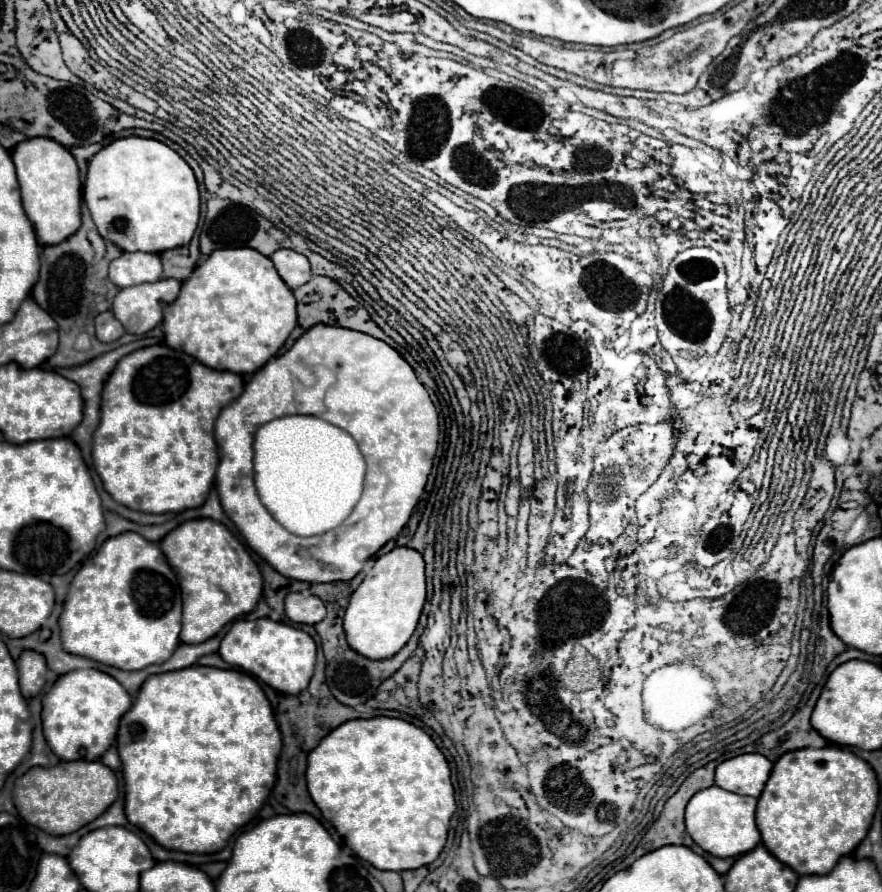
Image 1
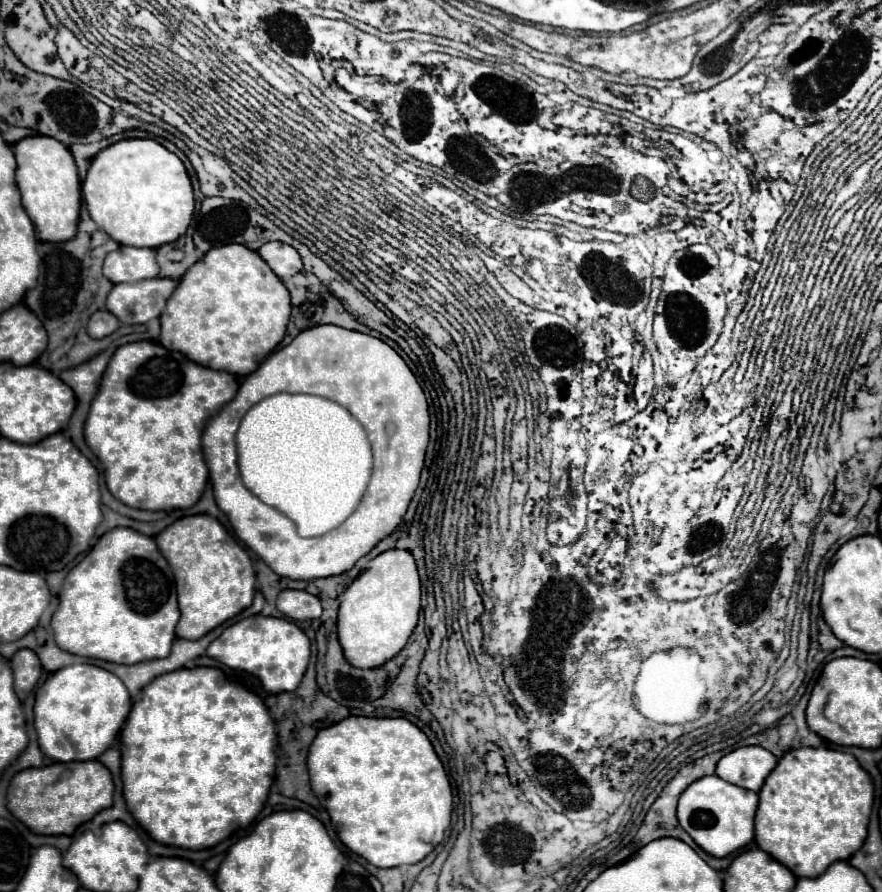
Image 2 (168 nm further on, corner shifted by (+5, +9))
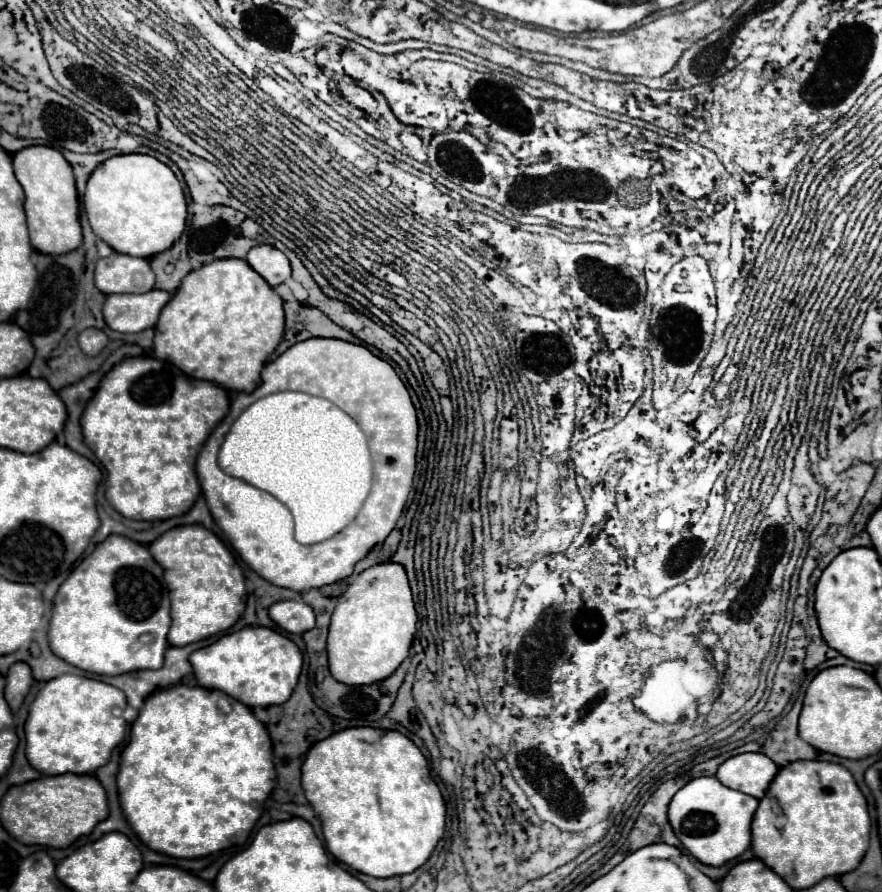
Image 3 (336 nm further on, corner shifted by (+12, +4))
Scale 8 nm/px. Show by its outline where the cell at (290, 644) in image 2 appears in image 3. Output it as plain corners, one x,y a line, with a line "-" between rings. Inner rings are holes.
246,626
238,632
220,636
206,648
192,652
190,664
198,686
222,690
250,708
266,708
284,704
290,698
302,670
302,654
298,646
280,632
264,626

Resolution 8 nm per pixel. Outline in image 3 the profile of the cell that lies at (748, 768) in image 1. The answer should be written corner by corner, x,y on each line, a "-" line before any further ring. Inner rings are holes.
756,752
756,754
738,754
728,758
718,768
716,778
728,788
740,790
760,800
764,798
776,774
778,766
766,754

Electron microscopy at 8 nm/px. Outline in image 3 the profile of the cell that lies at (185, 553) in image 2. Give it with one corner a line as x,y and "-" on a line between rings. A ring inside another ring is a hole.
178,526
164,532
150,546
154,560
164,568
164,578
170,586
172,626
168,632
170,646
186,646
218,632
228,630
246,608
244,576
230,552
202,526
-
202,554
218,558
208,562

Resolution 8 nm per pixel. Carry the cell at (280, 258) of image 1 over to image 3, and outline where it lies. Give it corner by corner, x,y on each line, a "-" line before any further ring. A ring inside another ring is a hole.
256,246
248,252
246,262
274,288
290,278
288,258
272,246

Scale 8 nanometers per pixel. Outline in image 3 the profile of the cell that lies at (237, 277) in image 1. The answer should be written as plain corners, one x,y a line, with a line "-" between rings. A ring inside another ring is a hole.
236,258
214,260
210,264
204,264
200,270
190,272
182,280
174,298
164,306
160,320
156,324
154,356
158,360
174,364
192,378
214,382
224,390
254,392
260,386
260,372
268,356
280,344
282,334
284,334
284,308
274,288
268,288
268,284
264,284
264,280
260,280
260,276
252,272
246,260

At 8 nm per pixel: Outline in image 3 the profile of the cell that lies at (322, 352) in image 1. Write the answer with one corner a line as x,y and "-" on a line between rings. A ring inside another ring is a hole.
304,340
288,348
274,362
266,364
258,390
234,396
228,416
214,428
198,454
196,474
214,522
226,534
240,558
270,584
306,592
350,576
354,564
360,562
376,544
384,542
384,538
394,530
412,488
416,468
416,434
418,418
414,404
406,386
388,362
374,356
366,346
344,340
-
282,390
298,390
332,400
332,404
348,412
360,428
364,428
374,458
372,492
356,520
334,538
314,546
302,546
294,540
292,514
278,498
244,480
228,476
216,462
218,448
232,422
258,398

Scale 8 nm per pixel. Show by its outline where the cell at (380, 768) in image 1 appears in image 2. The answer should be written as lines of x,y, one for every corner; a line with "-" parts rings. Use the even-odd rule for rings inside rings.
347,717
317,733
309,747
311,789
327,809
339,839
375,867
411,865
427,857
451,823
451,785
427,735
405,717

